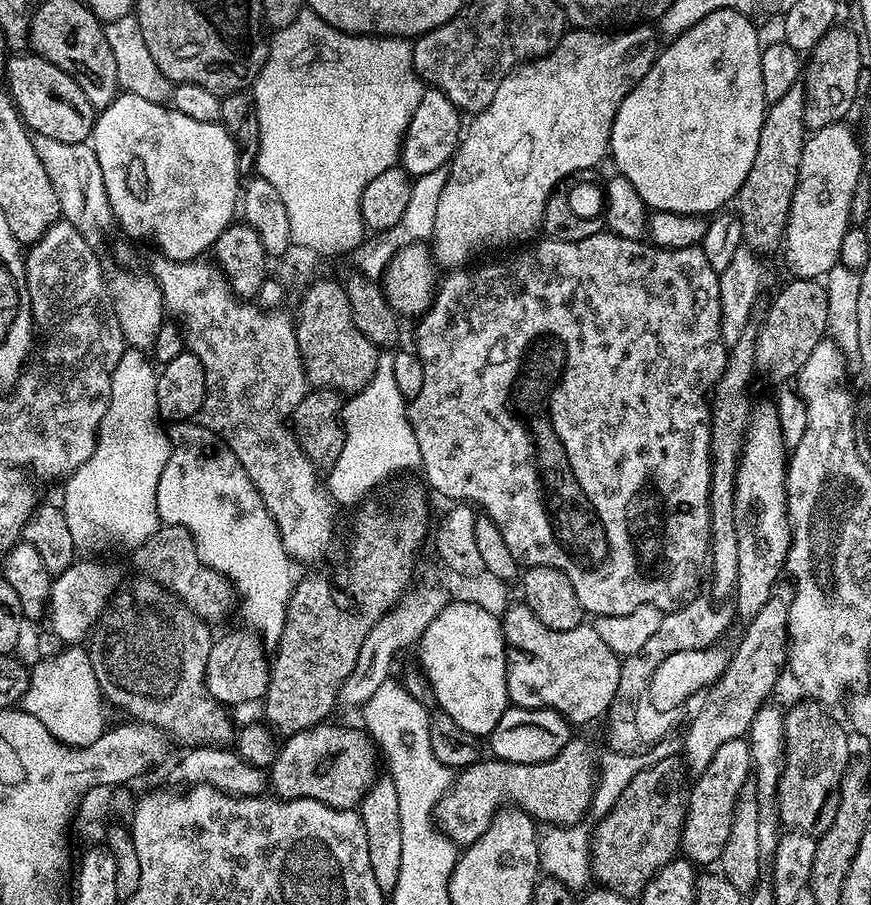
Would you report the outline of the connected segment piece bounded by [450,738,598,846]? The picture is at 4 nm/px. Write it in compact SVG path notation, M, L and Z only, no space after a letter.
M572 738L568 741L568 744L565 745L563 749L556 756L550 758L548 761L544 761L541 764L532 764L532 765L518 765L511 764L508 761L499 760L495 758L480 758L476 763L459 769L458 775L455 777L455 780L458 782L458 786L451 786L454 790L454 798L452 798L452 806L450 806L450 834L454 834L454 839L452 839L457 846L467 846L474 843L474 841L486 833L487 827L490 826L492 819L496 816L496 813L505 806L515 806L520 810L527 812L534 821L541 822L548 826L569 826L573 824L579 824L589 815L590 809L592 807L592 796L596 793L596 786L598 783L598 755L587 744L584 740L577 740L577 738Z

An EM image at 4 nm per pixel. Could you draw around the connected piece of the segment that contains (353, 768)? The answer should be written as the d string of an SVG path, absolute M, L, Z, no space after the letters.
M323 722L312 728L295 732L279 745L275 762L270 765L270 788L281 800L317 800L331 808L355 809L378 778L376 760L372 757L374 740L356 728L342 728Z

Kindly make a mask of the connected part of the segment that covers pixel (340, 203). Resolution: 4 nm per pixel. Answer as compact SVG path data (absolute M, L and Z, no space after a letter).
M311 10L300 12L298 18L290 22L290 26L279 29L273 36L276 37L271 37L268 45L268 61L262 66L254 85L254 107L260 127L260 149L256 155L255 171L263 180L270 182L274 190L278 190L278 198L282 198L282 206L286 206L286 218L290 222L290 234L295 247L306 247L322 256L342 252L355 253L366 236L360 213L362 190L366 190L366 186L374 182L374 178L378 178L378 174L381 174L382 171L398 164L400 146L404 143L404 133L408 131L410 118L414 110L418 110L422 94L426 91L425 85L416 75L412 65L412 44L407 39L398 36L375 34L358 36L340 32Z

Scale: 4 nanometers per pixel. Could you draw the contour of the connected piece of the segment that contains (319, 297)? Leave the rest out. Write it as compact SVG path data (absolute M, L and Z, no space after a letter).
M340 280L314 281L305 290L294 320L298 350L313 389L333 388L341 394L355 394L374 379L378 371L378 348L354 326L350 302Z

